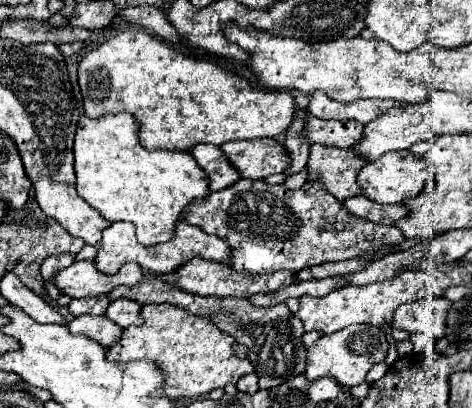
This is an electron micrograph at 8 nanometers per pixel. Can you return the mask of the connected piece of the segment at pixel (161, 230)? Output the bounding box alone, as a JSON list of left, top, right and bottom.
[75,114,211,246]

